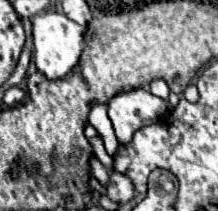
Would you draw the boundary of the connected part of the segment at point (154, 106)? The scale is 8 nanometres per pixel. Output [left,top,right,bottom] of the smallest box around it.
[108,89,172,143]

